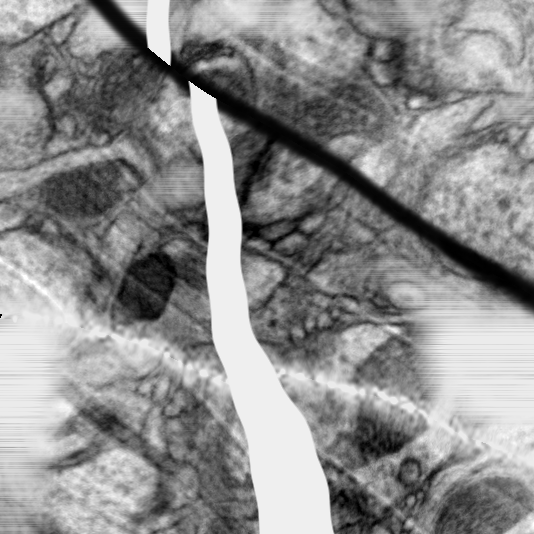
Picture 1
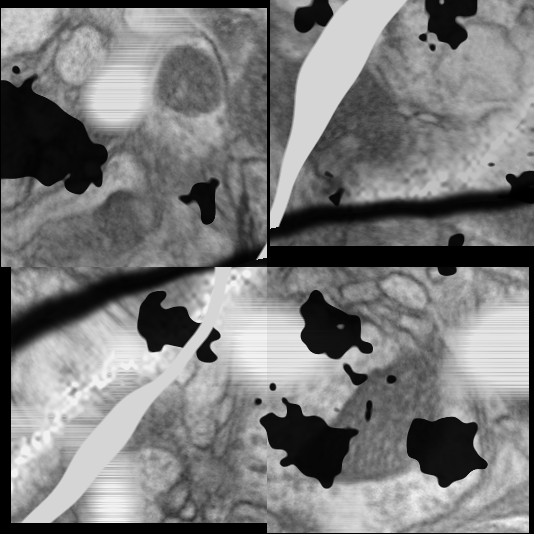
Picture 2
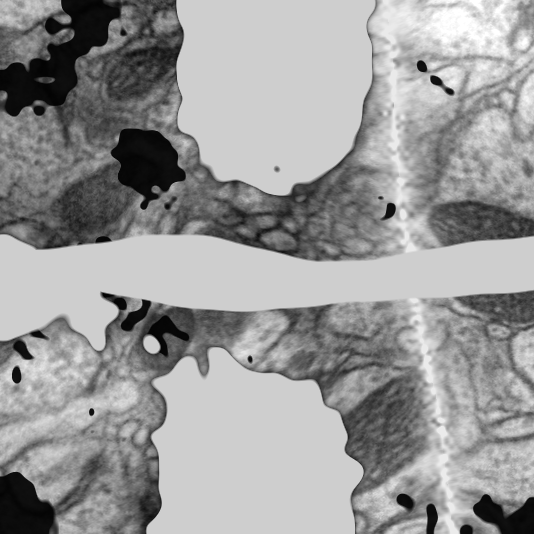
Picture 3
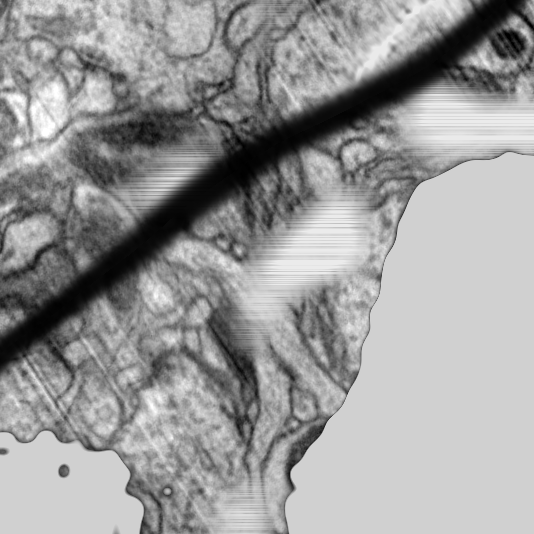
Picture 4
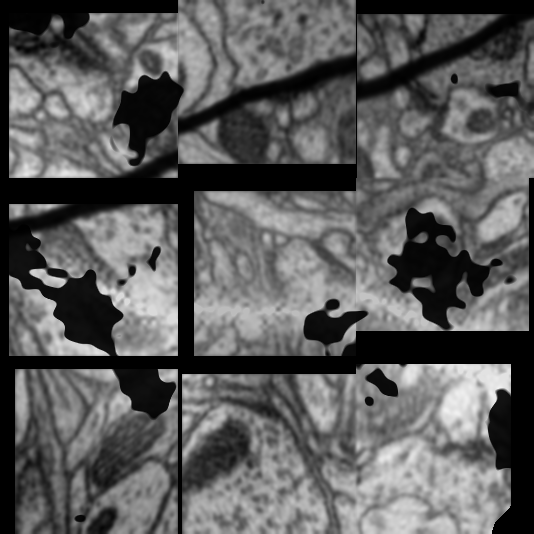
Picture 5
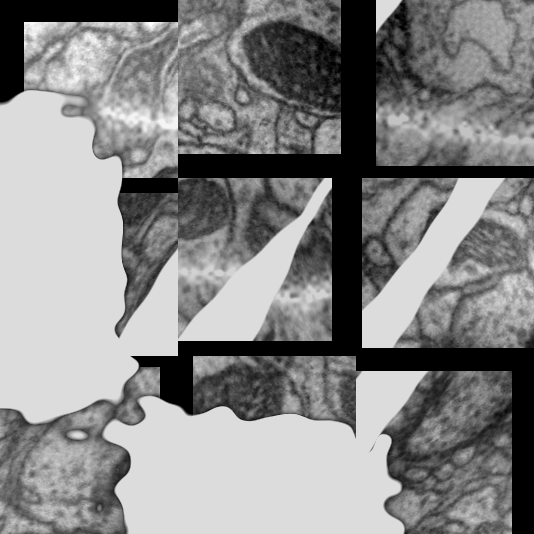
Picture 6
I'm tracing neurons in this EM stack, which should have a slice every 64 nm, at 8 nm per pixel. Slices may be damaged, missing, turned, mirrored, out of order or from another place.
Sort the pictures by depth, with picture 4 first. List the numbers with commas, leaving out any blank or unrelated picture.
4, 5, 2, 6, 1, 3

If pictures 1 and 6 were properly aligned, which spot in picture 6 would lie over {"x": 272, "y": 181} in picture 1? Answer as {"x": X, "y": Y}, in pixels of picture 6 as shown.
{"x": 444, "y": 408}

